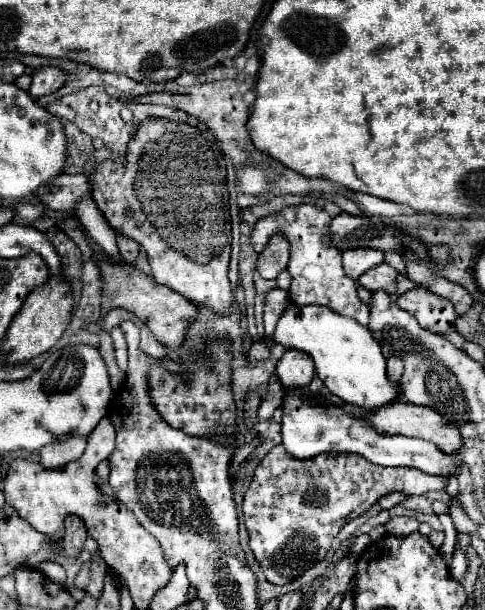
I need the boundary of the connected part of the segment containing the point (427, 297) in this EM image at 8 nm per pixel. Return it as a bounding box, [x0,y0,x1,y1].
[397,287,457,333]

